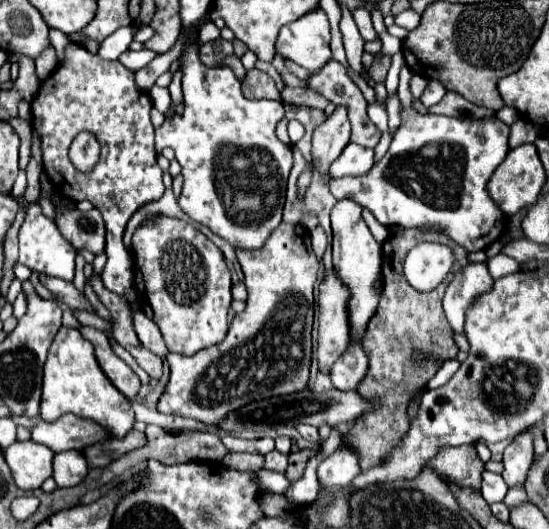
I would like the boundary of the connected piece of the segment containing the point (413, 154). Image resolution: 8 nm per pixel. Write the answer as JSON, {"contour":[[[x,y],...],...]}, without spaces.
{"contour":[[[403,66],[397,94],[401,102],[401,126],[393,134],[387,154],[367,176],[331,180],[329,190],[337,200],[357,200],[363,208],[369,208],[383,226],[437,226],[437,232],[449,236],[467,252],[483,250],[499,240],[505,228],[505,218],[489,198],[485,184],[509,152],[509,126],[499,118],[459,120],[451,116],[419,114],[413,108],[413,96],[409,92],[411,76],[409,66]]]}

